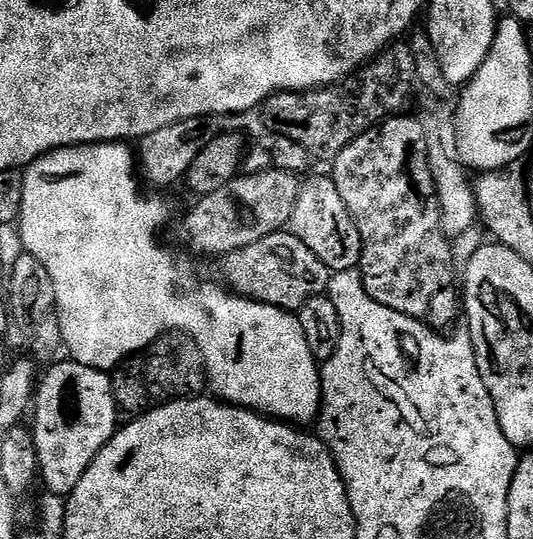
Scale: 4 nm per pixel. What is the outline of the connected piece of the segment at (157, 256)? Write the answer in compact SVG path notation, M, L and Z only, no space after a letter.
M93 142L90 146L63 146L61 150L52 150L48 154L43 154L23 171L24 191L18 229L25 251L35 256L42 263L42 268L50 272L50 280L54 280L54 296L56 297L54 313L56 319L60 321L64 349L70 355L71 361L95 370L111 372L121 362L136 356L136 353L139 355L147 351L148 347L164 334L173 332L189 334L202 352L204 371L208 374L208 386L213 395L219 396L231 405L240 406L243 410L252 410L256 414L262 414L266 418L274 418L289 424L315 423L320 412L321 367L316 357L310 352L310 344L306 344L306 336L302 332L299 317L295 313L279 310L265 302L255 302L252 298L234 294L215 281L214 283L199 282L196 279L196 270L192 267L191 260L193 259L183 253L175 254L170 247L160 243L160 238L156 233L168 222L168 206L160 198L144 198L143 192L140 191L142 182L138 177L138 162L134 157L133 147L132 150L130 147L131 145L123 142Z

